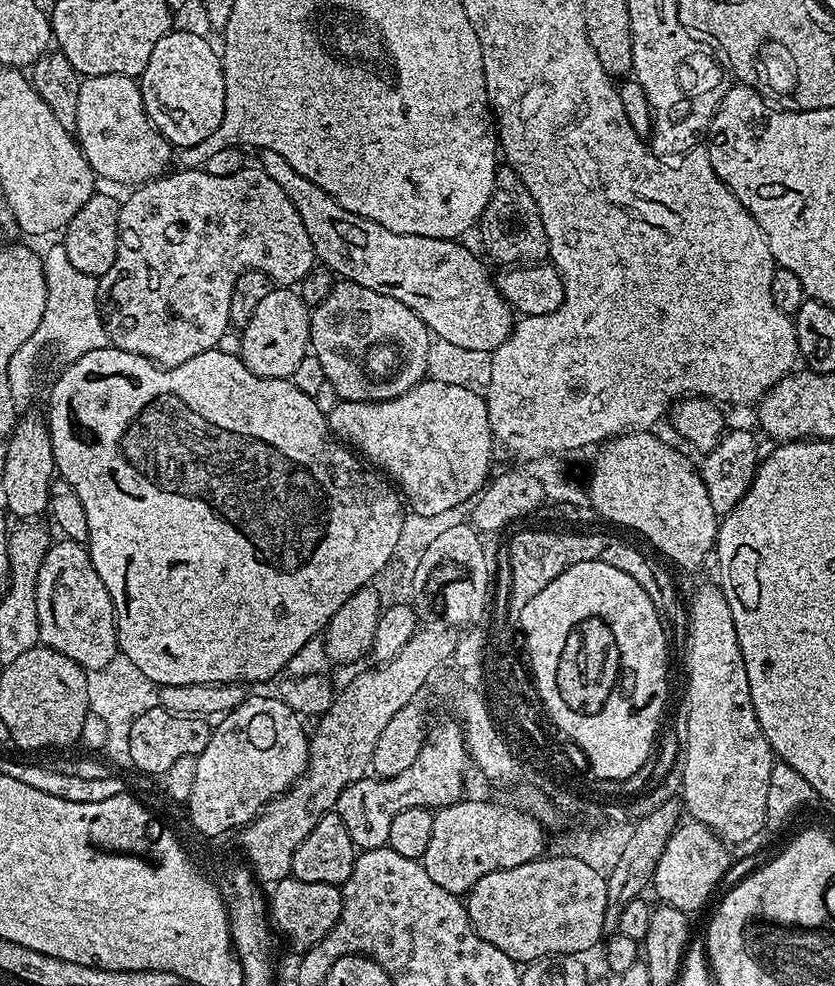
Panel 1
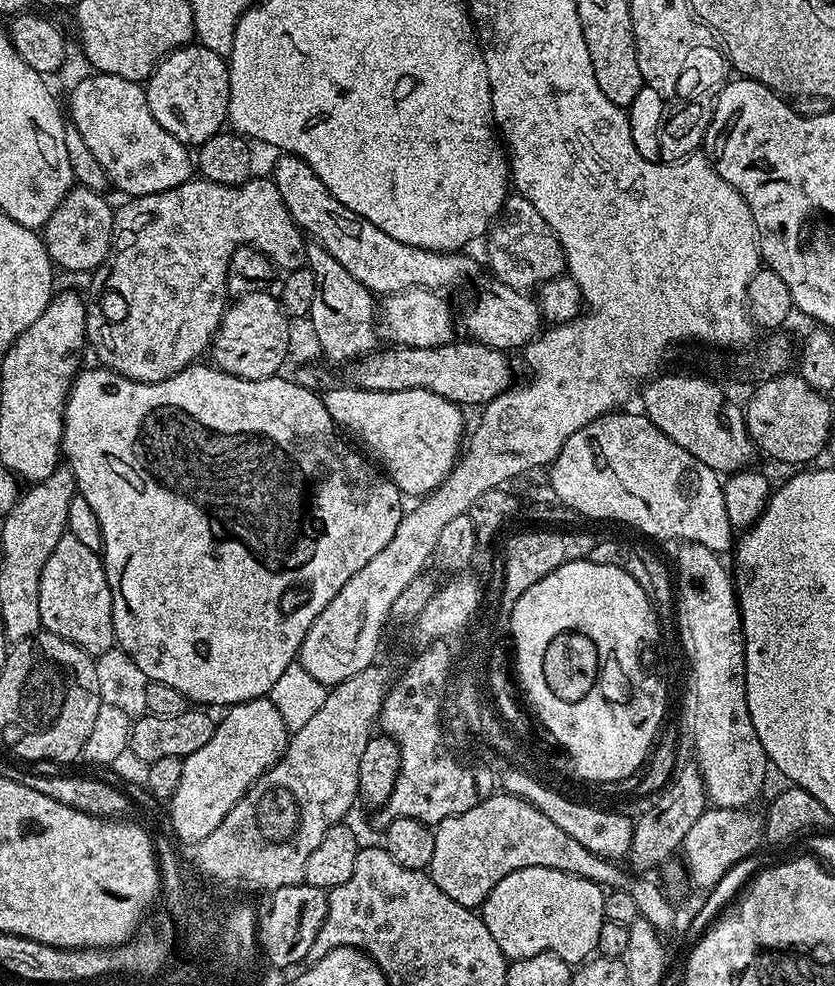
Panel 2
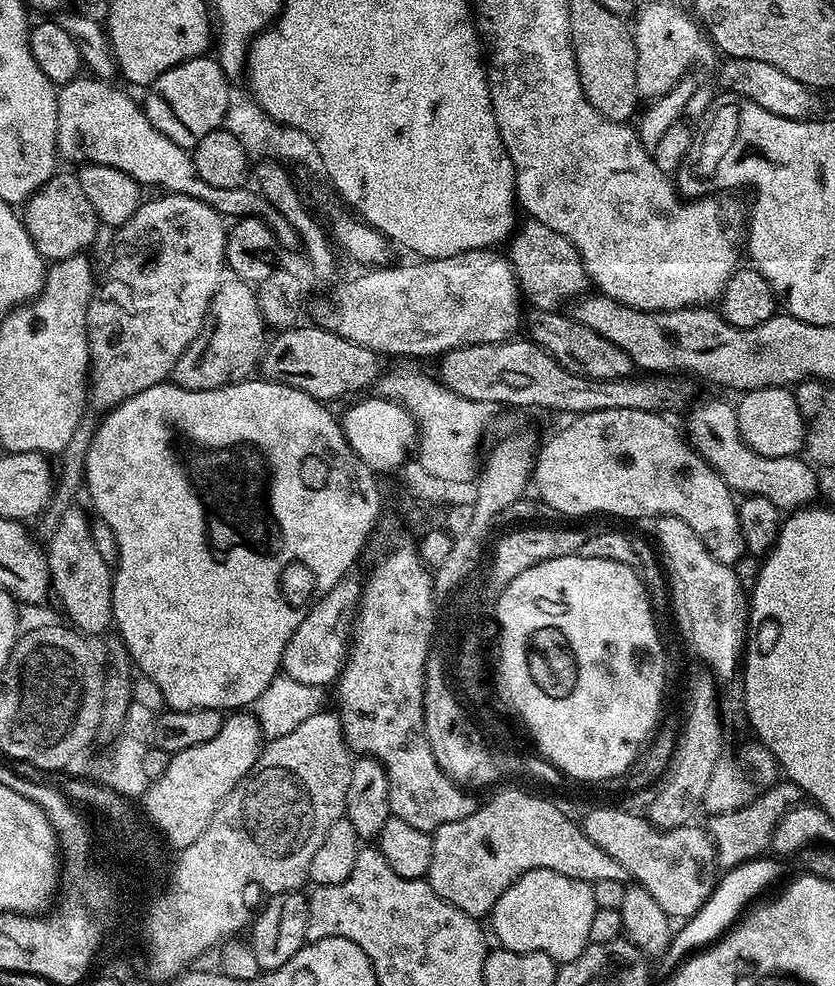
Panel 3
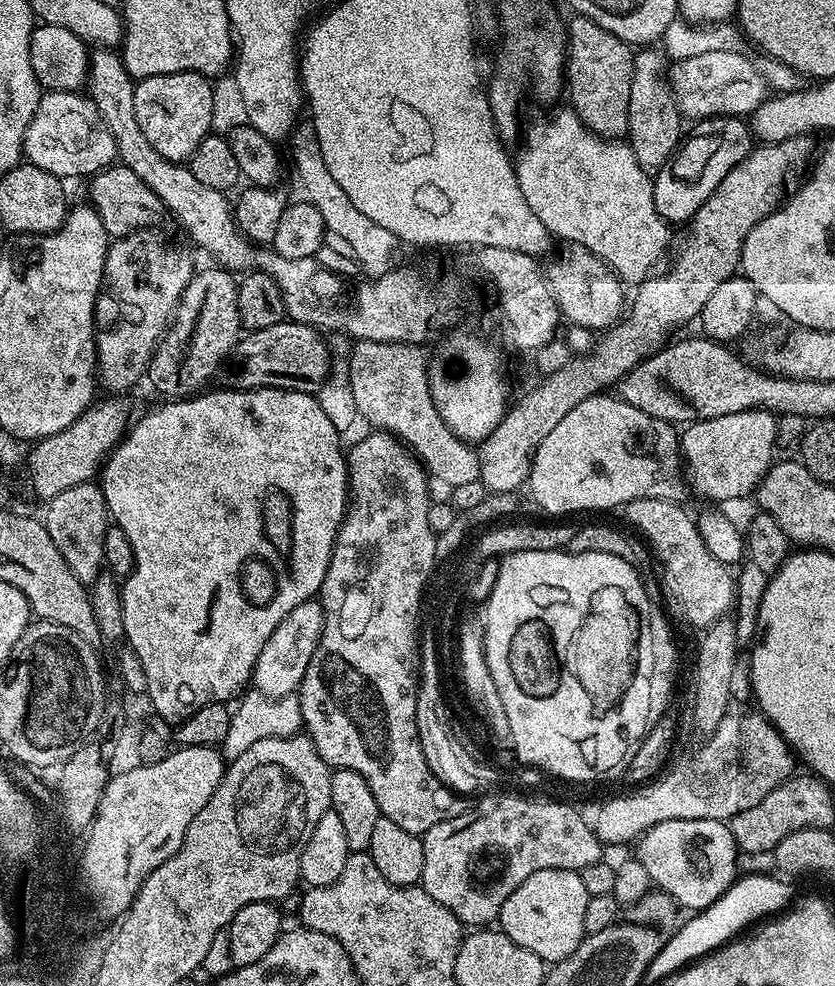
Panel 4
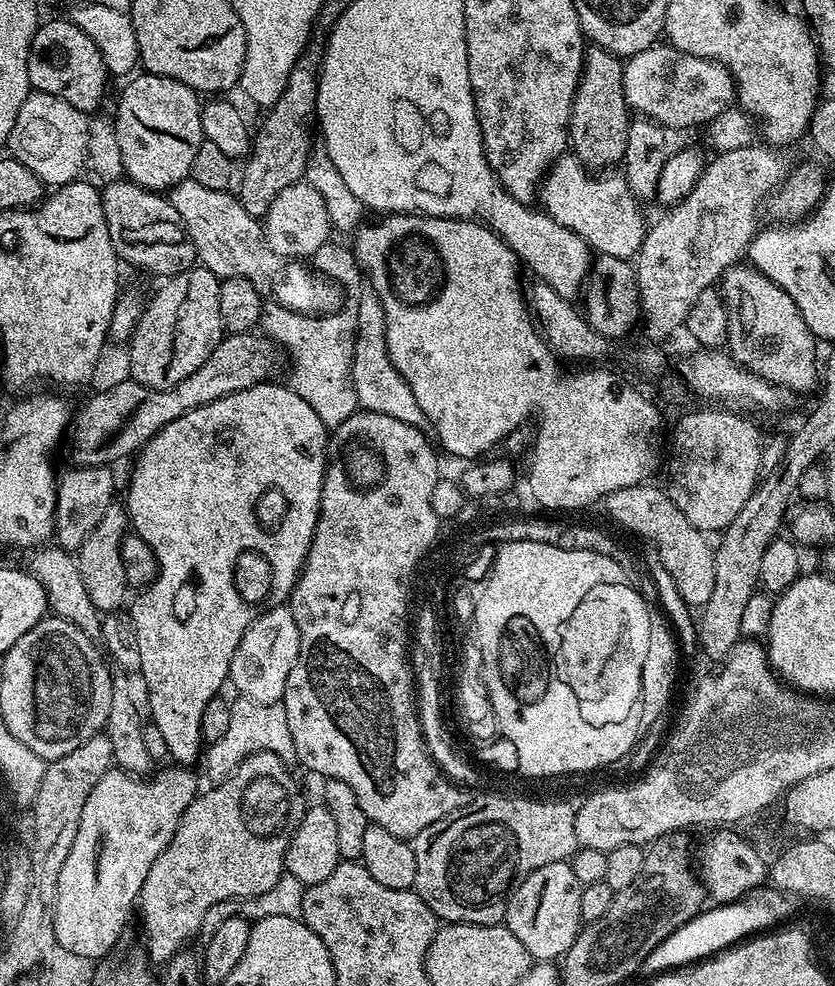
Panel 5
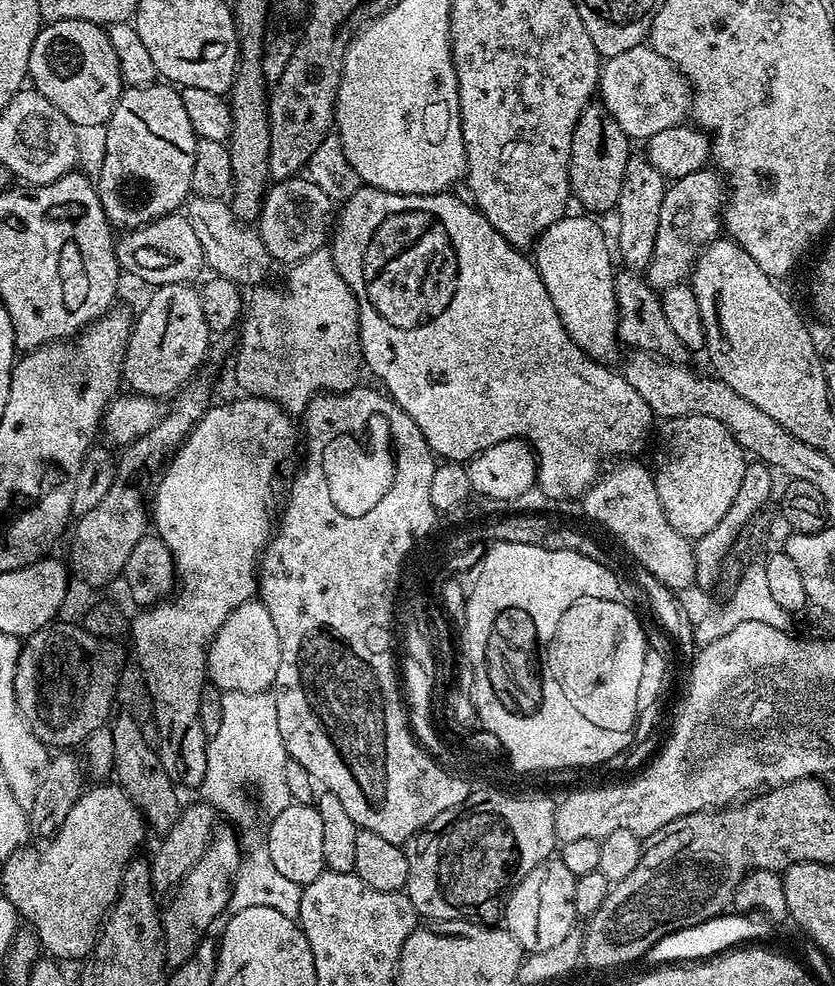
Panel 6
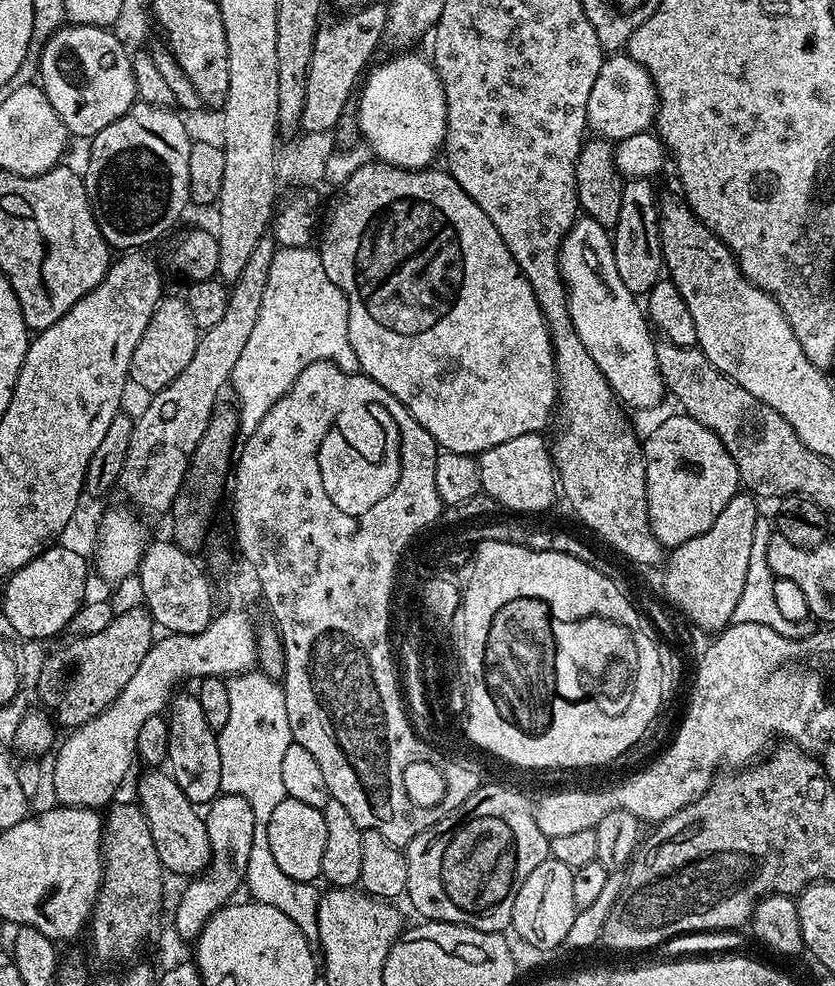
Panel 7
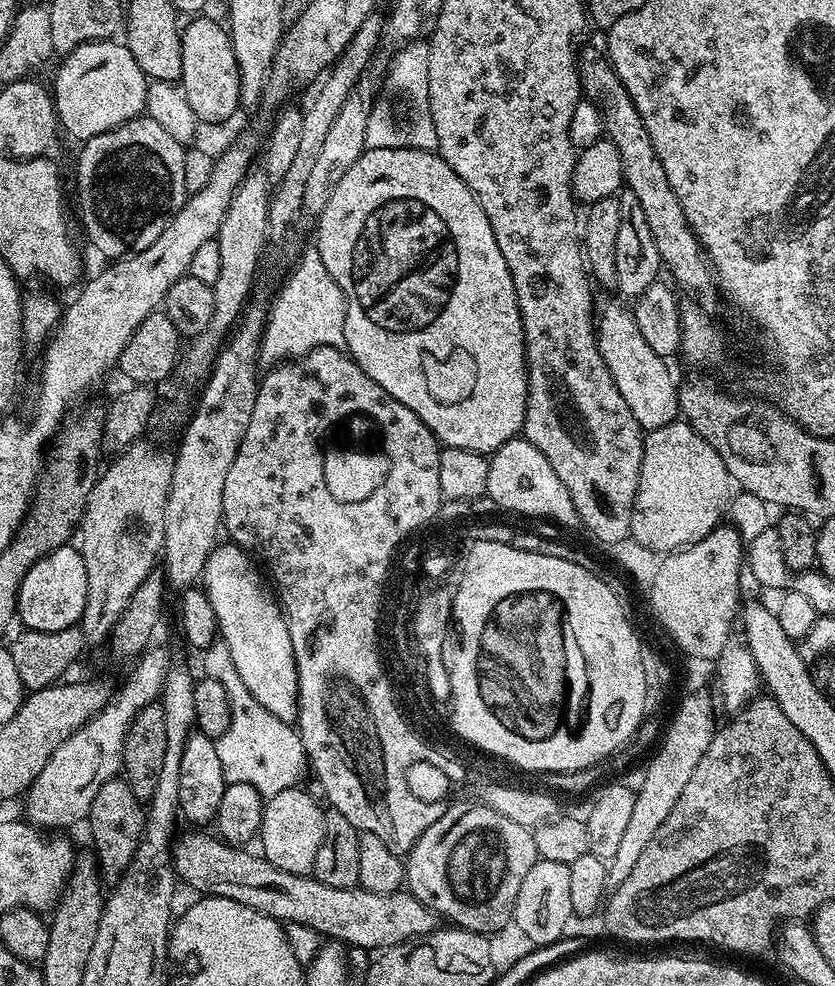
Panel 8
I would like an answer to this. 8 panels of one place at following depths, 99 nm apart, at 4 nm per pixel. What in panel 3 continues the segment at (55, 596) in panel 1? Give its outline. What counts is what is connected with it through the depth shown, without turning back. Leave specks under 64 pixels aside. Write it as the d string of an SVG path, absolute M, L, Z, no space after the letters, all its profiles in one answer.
M69 506L59 513L60 521L46 543L48 569L52 579L54 600L68 615L67 623L85 637L99 637L113 627L112 577L113 569L102 562L92 537L92 520L82 509Z

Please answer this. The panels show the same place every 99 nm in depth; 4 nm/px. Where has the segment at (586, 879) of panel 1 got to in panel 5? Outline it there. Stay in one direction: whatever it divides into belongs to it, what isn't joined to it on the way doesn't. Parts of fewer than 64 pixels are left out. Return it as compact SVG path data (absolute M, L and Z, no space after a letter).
M563 860L562 862L550 862L550 866L542 866L538 870L534 870L534 874L530 874L530 878L526 878L517 888L512 889L512 896L508 899L506 927L514 934L514 938L518 938L518 942L522 942L522 946L526 946L533 961L556 962L570 950L570 946L575 942L582 927L578 910L581 887L578 878L574 878L571 863Z

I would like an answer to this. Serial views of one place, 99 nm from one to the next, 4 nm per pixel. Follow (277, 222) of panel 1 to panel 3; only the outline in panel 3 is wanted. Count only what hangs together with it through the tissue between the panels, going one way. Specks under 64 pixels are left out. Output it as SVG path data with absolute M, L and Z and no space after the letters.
M160 194L157 200L145 199L136 209L135 214L125 224L117 227L116 241L112 244L112 261L108 264L108 273L104 281L95 285L92 293L92 301L88 304L88 354L90 357L90 391L88 393L87 407L92 408L97 414L111 412L124 400L129 400L134 394L142 394L142 390L150 390L150 386L163 384L171 377L172 368L176 360L190 342L204 328L204 317L208 315L208 306L212 303L212 296L222 283L222 277L226 272L224 262L224 243L228 237L228 228L224 220L211 208L208 200L199 200L193 196L179 194Z

